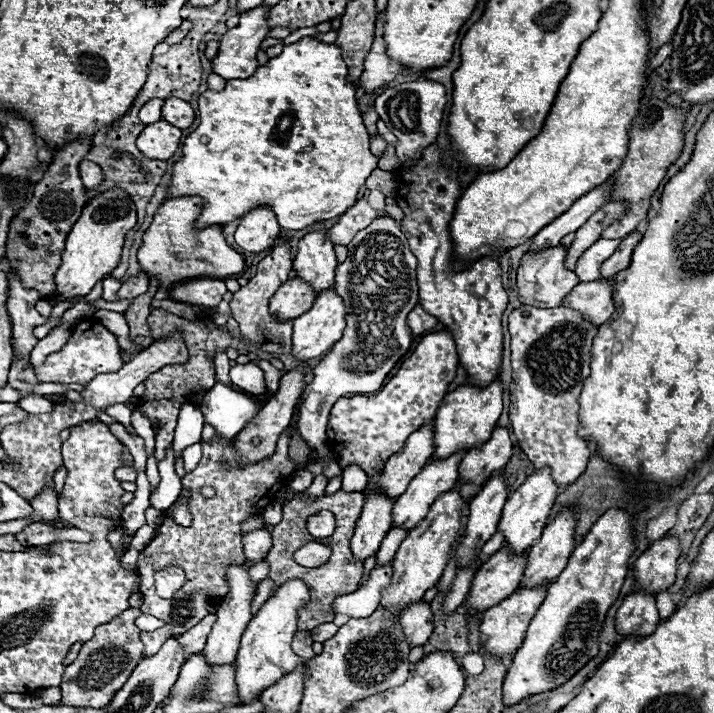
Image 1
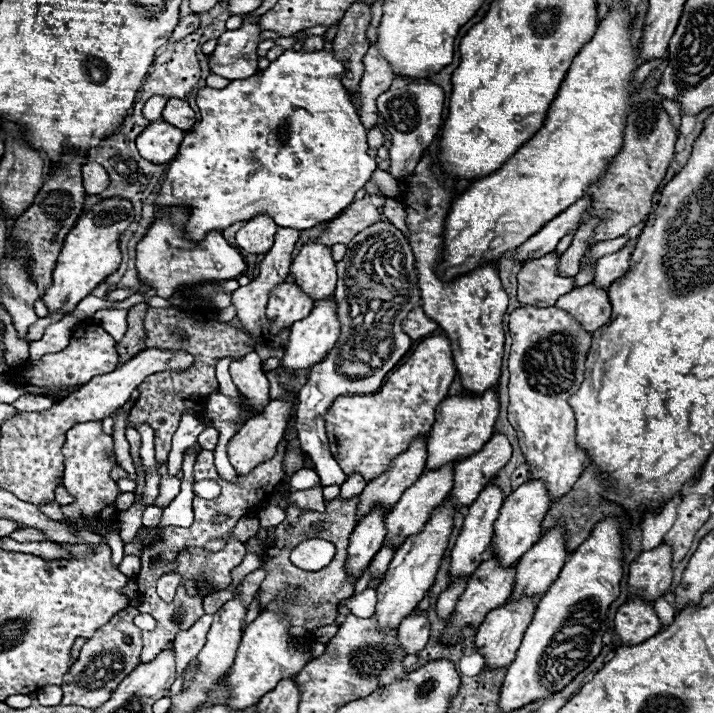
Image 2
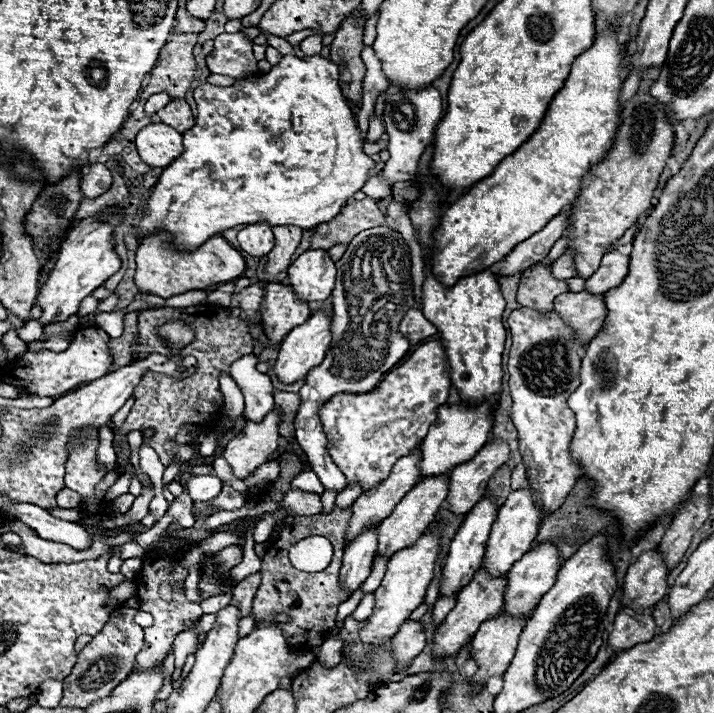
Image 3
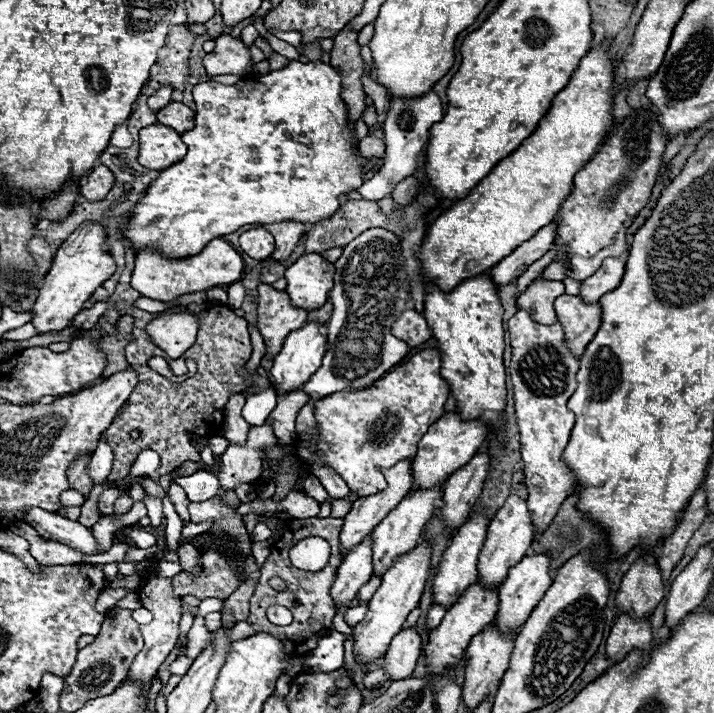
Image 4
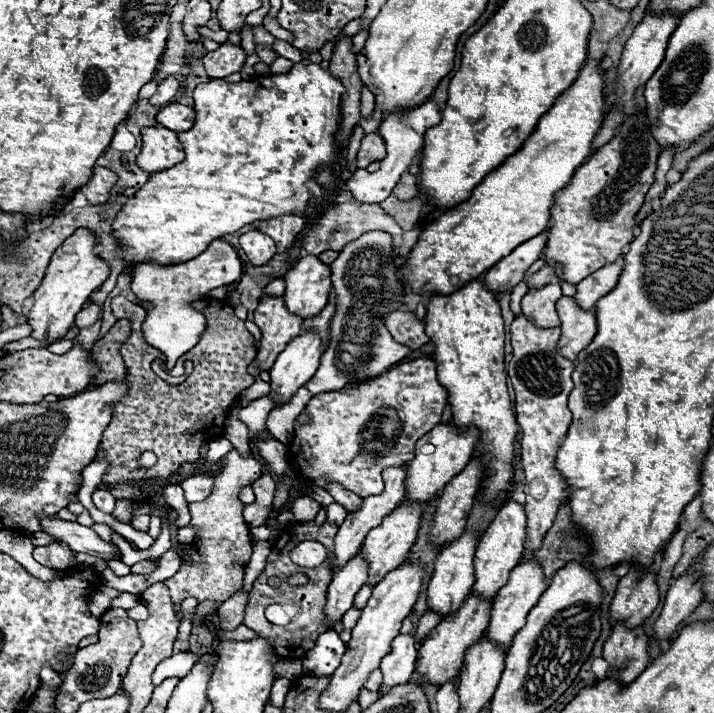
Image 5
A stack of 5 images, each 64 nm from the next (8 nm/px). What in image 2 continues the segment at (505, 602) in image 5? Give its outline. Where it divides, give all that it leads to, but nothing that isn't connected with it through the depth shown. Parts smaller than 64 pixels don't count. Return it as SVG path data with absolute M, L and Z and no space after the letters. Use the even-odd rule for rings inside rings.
M554 526L534 544L520 560L518 572L514 578L514 592L512 596L534 596L544 594L550 584L558 578L562 566L566 564L568 550L564 528Z

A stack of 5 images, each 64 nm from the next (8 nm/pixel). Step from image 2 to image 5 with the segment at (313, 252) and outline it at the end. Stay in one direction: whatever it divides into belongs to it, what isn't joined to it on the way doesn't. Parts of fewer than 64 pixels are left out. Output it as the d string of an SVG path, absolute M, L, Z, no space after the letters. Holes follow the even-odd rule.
M302 256L294 268L284 274L286 292L284 300L290 312L298 316L314 316L328 302L332 288L330 266L320 262L318 256Z

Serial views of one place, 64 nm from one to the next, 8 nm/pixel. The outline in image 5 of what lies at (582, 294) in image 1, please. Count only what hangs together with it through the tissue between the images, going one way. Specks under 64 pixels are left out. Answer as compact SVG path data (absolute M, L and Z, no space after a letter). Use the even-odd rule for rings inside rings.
M562 296L556 302L556 312L562 320L560 348L564 348L564 356L568 356L568 360L574 360L596 336L596 312L580 308L570 296Z

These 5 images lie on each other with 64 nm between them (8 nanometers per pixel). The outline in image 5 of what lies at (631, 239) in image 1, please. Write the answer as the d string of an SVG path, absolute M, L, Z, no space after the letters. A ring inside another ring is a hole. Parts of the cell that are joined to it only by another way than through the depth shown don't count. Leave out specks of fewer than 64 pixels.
M610 262L606 266L602 266L600 270L596 270L592 276L584 278L576 288L576 302L582 308L594 308L596 300L600 300L600 296L608 294L616 284L618 284L618 276L622 274L622 262Z

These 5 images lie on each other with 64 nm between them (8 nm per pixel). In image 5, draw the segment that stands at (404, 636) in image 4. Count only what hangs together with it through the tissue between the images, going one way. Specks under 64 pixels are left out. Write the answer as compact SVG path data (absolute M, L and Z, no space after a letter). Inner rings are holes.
M398 634L392 640L392 648L388 652L388 656L384 656L384 660L380 662L380 670L382 670L382 688L380 692L388 692L388 688L396 686L396 684L404 684L412 678L414 672L414 664L416 664L416 654L418 654L418 646L416 646L416 638L412 634Z

